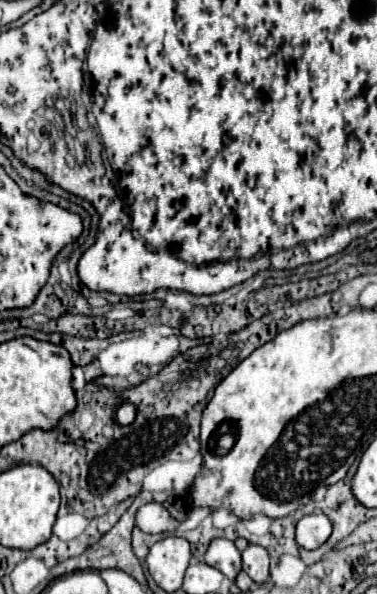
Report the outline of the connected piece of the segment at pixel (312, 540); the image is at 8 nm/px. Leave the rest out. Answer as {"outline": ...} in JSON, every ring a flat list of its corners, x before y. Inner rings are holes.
{"outline":[[322,513,304,515,296,523,296,543,304,549,320,547,322,543,326,543,330,533,332,533,332,523]]}

